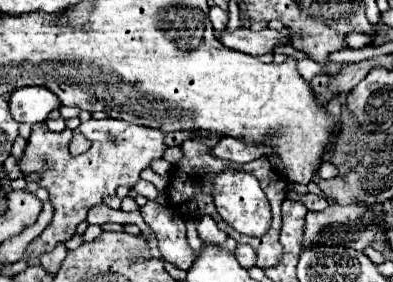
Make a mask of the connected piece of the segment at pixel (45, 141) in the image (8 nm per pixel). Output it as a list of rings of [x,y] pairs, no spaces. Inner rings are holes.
[[[88,120],[82,122],[76,130],[66,128],[62,132],[48,130],[44,122],[34,124],[26,140],[24,154],[20,158],[20,170],[24,176],[38,174],[36,184],[48,190],[50,202],[54,206],[54,218],[44,228],[44,232],[28,244],[26,254],[40,256],[44,252],[50,252],[50,248],[56,248],[56,244],[70,240],[76,232],[76,226],[86,220],[88,210],[94,204],[102,202],[102,196],[114,194],[116,188],[122,184],[132,188],[140,180],[140,172],[148,168],[152,160],[162,158],[164,150],[164,134],[160,130],[128,124],[122,120]],[[74,134],[84,134],[92,140],[88,152],[80,156],[70,156],[68,142]],[[110,134],[114,134],[116,140],[110,140]]]

